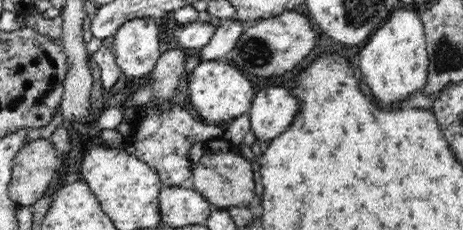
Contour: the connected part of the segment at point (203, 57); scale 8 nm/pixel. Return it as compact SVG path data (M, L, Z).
M235 18L222 20L216 27L210 42L200 49L199 62L226 59L227 54L234 48L240 35L244 32L241 24L242 21Z

